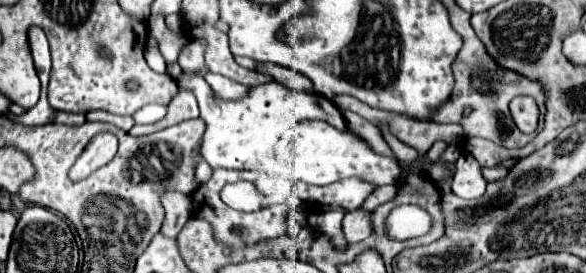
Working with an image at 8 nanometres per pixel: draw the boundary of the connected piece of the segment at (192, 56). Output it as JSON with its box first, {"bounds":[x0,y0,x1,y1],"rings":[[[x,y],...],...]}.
{"bounds":[178,40,207,74],"rings":[[[195,40],[187,44],[178,57],[178,63],[185,72],[199,72],[205,74],[207,67],[204,59],[206,43],[204,40]]]}

